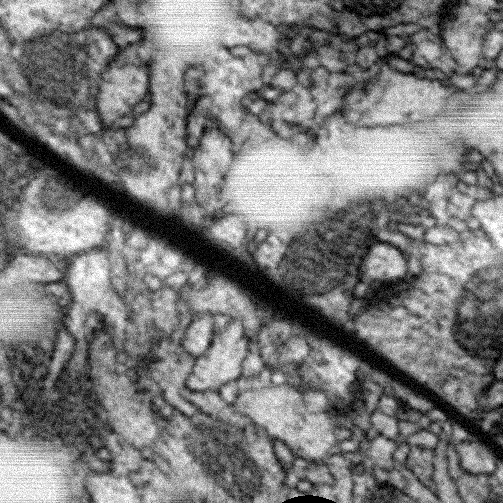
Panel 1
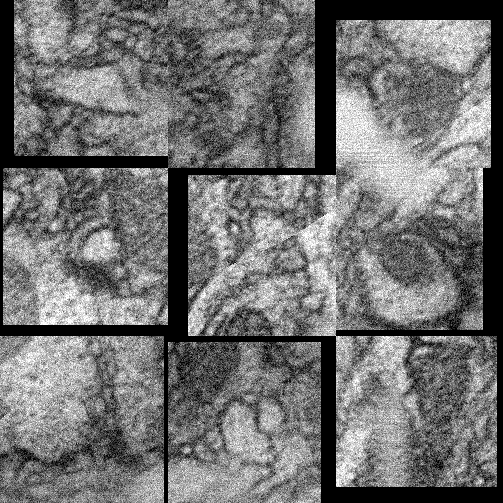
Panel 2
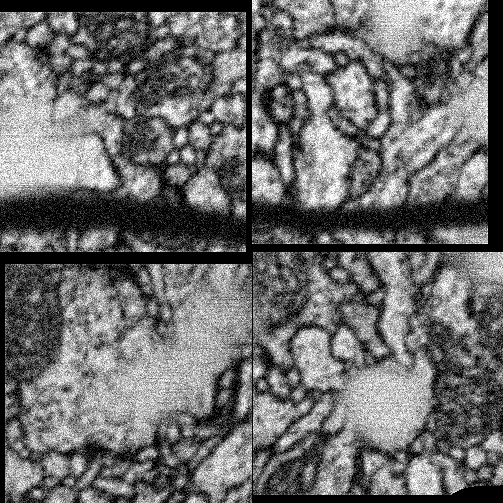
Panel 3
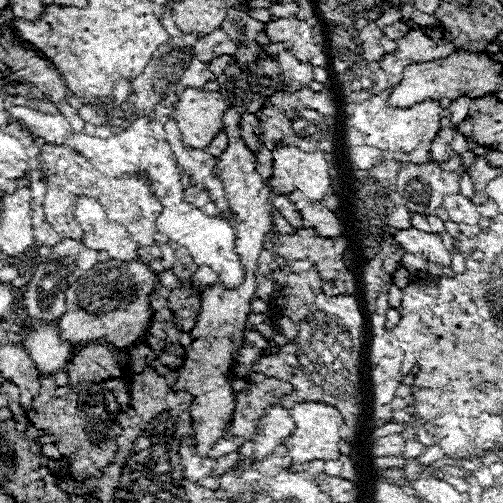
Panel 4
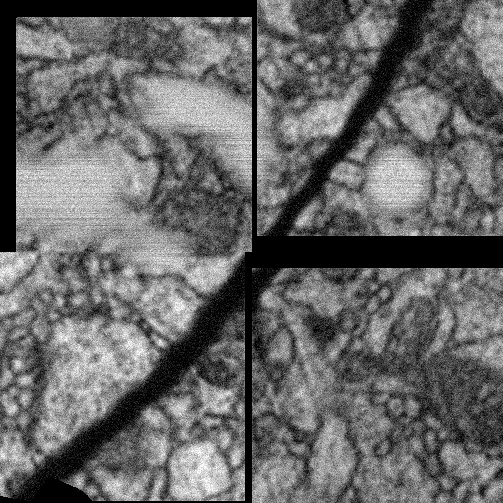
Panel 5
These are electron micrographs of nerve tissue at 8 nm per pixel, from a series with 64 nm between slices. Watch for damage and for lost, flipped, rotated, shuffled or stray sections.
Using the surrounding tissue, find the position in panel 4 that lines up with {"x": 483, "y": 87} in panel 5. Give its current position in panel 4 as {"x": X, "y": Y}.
{"x": 157, "y": 61}

